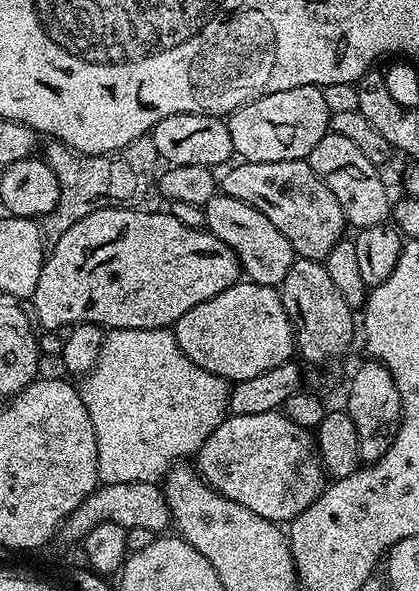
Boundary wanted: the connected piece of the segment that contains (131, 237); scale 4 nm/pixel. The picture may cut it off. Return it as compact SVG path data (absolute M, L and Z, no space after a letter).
M142 208L97 210L80 220L76 220L76 224L72 224L72 228L68 228L68 232L64 232L64 236L60 236L52 243L42 263L40 280L36 280L36 288L32 299L32 305L34 305L32 314L39 327L42 325L46 330L58 330L61 326L71 328L81 322L91 322L91 324L105 328L107 331L123 330L124 328L165 330L173 327L174 323L180 320L180 316L184 316L184 312L192 312L192 308L196 308L196 304L200 304L204 300L212 300L212 296L224 292L224 288L228 288L239 281L240 267L238 258L232 252L232 248L228 248L228 244L224 244L224 240L220 240L205 228L197 230L188 224L180 224L180 220L176 220L169 212L149 214L146 210L138 209Z

